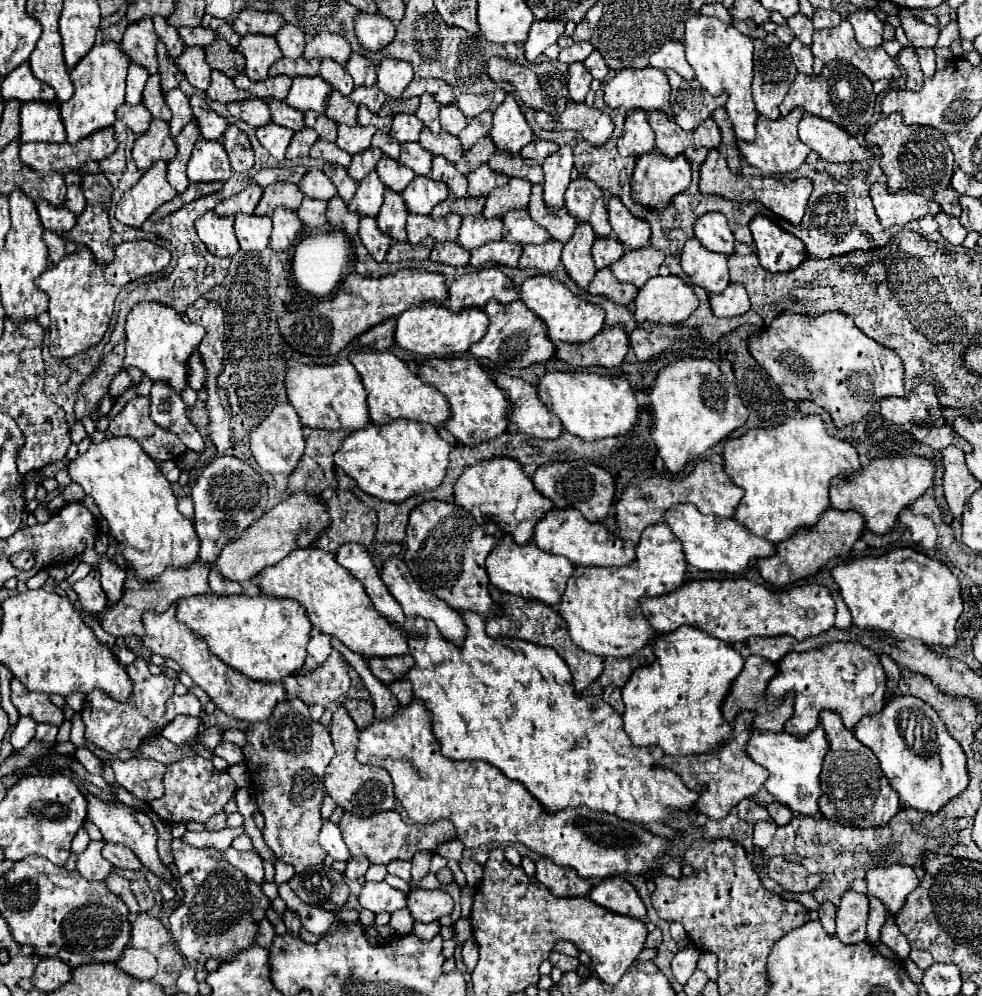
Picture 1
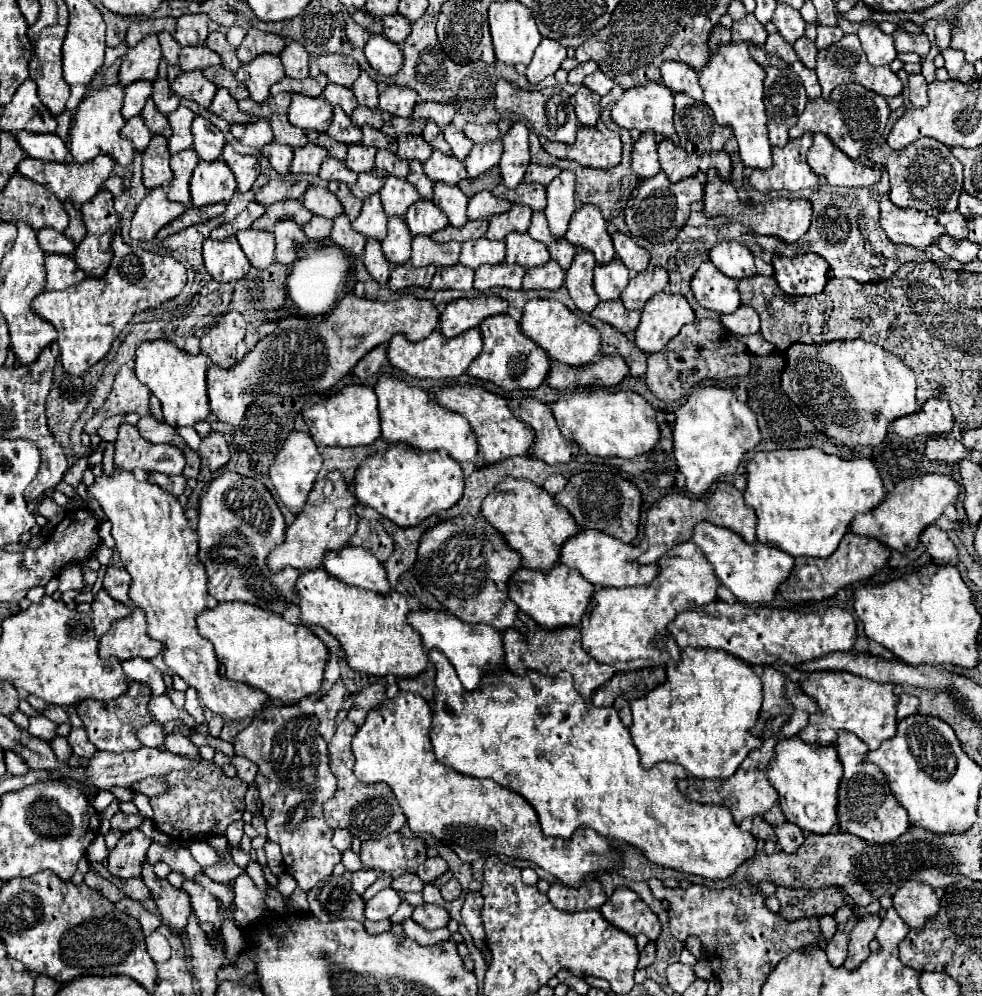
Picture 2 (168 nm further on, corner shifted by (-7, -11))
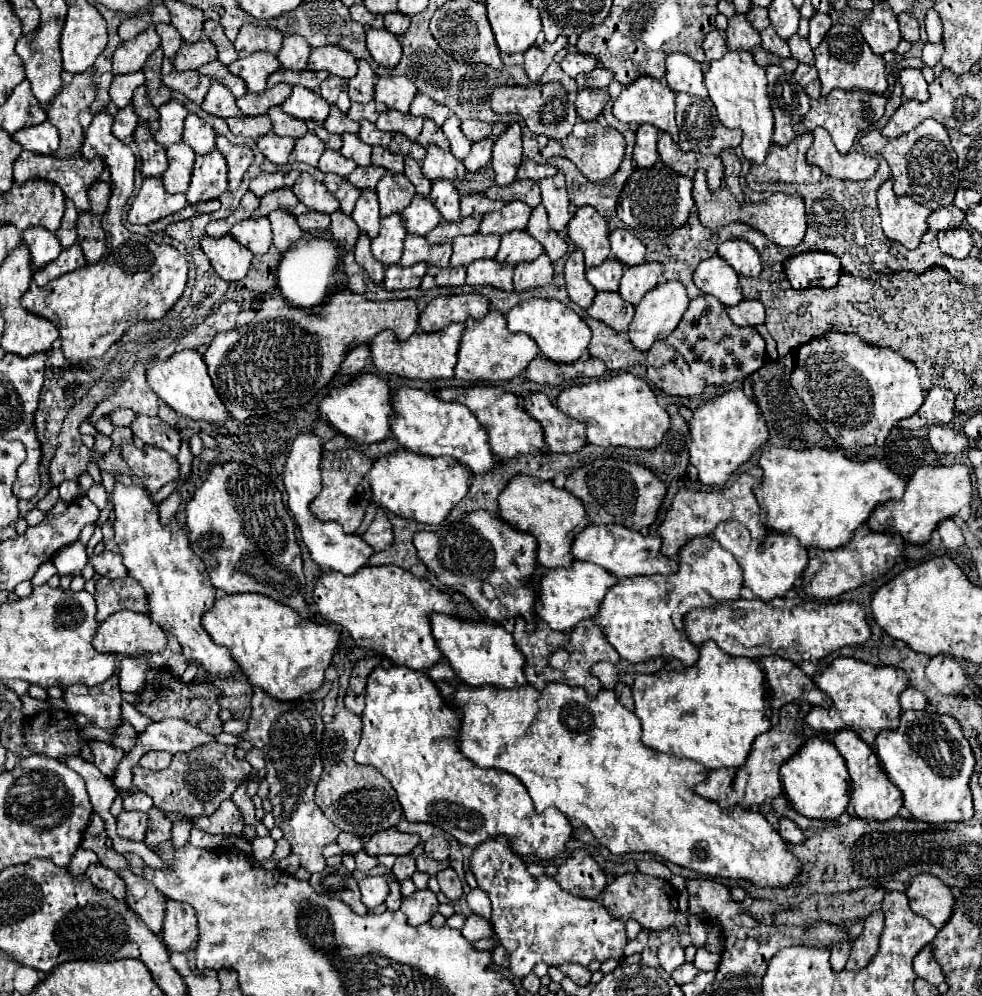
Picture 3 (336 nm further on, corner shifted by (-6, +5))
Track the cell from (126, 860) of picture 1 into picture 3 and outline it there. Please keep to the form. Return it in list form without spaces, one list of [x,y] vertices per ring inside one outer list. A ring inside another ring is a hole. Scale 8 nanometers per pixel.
[[[123,810],[117,816],[117,834],[121,838],[143,842],[145,840],[145,832],[147,832],[147,814]]]

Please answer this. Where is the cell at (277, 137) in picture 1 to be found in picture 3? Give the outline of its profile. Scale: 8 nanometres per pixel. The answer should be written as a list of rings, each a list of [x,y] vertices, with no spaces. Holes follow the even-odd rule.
[[[269,132],[257,138],[257,146],[265,154],[265,158],[271,160],[273,164],[285,164],[295,146],[295,140],[287,136],[275,136],[273,132]]]

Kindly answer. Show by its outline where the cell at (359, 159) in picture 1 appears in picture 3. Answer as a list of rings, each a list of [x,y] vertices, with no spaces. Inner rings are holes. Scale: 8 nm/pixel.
[[[373,164],[371,166],[357,166],[355,172],[351,172],[351,176],[347,176],[347,180],[353,186],[361,188],[361,190],[365,190],[365,188],[371,188],[373,190],[383,174],[385,172],[383,172],[381,166],[373,166]]]

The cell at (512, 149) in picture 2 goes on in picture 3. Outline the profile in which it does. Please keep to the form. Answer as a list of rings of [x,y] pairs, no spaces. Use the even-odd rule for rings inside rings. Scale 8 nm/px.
[[[515,122],[493,144],[491,164],[495,170],[495,182],[501,186],[511,184],[517,176],[521,158],[521,126]]]

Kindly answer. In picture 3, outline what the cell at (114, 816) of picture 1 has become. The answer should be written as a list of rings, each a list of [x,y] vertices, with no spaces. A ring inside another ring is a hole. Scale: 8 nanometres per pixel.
[[[167,900],[163,920],[163,940],[169,950],[187,952],[197,942],[197,918],[195,910],[183,902]]]

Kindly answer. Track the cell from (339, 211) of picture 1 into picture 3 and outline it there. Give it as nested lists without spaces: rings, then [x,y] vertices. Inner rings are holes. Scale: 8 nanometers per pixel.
[[[337,210],[337,212],[331,214],[331,226],[329,226],[329,230],[331,230],[333,238],[339,242],[339,246],[345,252],[353,250],[353,246],[357,242],[357,236],[361,232],[359,226],[355,224],[355,220],[349,214],[341,212],[341,210]]]

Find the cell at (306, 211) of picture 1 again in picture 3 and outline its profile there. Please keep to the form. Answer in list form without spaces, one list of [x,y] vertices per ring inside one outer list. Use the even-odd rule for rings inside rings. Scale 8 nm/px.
[[[309,210],[303,216],[299,216],[297,222],[299,222],[303,232],[319,232],[319,230],[327,230],[329,228],[329,214]]]

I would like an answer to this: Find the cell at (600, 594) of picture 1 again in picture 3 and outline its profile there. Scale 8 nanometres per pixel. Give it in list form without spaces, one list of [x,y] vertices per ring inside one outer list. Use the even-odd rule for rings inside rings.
[[[711,536],[691,538],[677,556],[679,568],[673,574],[655,576],[631,576],[621,578],[605,594],[595,622],[601,628],[607,642],[629,662],[643,662],[657,656],[677,658],[685,666],[695,664],[697,648],[687,640],[683,628],[683,616],[693,608],[709,608],[725,600],[737,600],[741,588],[741,572],[735,558],[719,546]]]

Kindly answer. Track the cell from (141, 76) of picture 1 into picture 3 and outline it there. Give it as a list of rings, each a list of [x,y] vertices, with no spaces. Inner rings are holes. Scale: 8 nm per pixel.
[[[143,70],[139,72],[133,72],[133,74],[123,74],[123,76],[115,76],[113,82],[111,82],[111,102],[117,106],[117,108],[123,108],[131,102],[133,98],[133,90],[137,86],[145,84],[145,74]]]

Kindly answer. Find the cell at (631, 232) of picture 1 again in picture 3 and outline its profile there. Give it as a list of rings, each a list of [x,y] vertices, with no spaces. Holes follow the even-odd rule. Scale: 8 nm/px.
[[[617,228],[609,234],[609,240],[611,240],[611,254],[619,262],[633,266],[645,260],[645,244],[637,240],[629,230]]]

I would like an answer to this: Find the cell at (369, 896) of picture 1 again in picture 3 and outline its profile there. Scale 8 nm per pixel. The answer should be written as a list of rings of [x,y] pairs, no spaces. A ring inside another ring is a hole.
[[[367,876],[365,880],[359,882],[359,888],[361,888],[361,900],[369,910],[383,904],[385,898],[389,896],[389,884],[383,876]]]

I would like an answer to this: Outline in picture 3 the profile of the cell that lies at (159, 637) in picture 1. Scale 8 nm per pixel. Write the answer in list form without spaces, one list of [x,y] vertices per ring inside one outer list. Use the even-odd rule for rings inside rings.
[[[115,482],[113,484],[113,492],[111,492],[111,502],[113,502],[113,510],[115,510],[115,542],[119,544],[121,556],[125,560],[125,566],[129,570],[129,576],[135,578],[147,596],[147,604],[149,604],[149,618],[159,624],[165,632],[173,634],[181,648],[183,648],[183,656],[189,658],[189,662],[197,662],[205,668],[209,678],[231,678],[239,672],[239,666],[235,664],[235,660],[231,658],[231,654],[227,652],[227,648],[215,644],[211,640],[211,636],[203,630],[201,626],[201,614],[205,610],[209,610],[215,602],[215,586],[209,582],[205,564],[199,556],[195,556],[195,552],[189,546],[189,534],[185,530],[185,526],[179,524],[177,516],[173,516],[169,520],[169,524],[163,524],[159,518],[159,504],[151,500],[149,492],[139,486],[139,484],[121,484]]]

